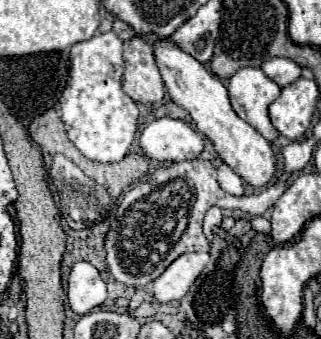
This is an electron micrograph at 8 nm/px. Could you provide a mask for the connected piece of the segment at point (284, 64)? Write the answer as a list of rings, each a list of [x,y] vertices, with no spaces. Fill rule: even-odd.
[[[270,58],[262,64],[262,70],[282,88],[300,78],[300,66],[290,58]]]

